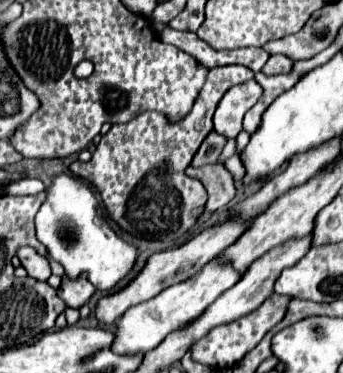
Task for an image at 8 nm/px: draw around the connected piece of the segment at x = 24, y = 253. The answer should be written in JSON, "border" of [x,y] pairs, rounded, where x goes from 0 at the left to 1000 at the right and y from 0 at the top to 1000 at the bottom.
{"border":[[[64,660],[47,670],[47,686],[58,692],[64,713],[76,718],[82,740],[99,745],[99,751],[117,751],[117,756],[134,756],[146,745],[146,713],[140,713],[140,697],[128,686],[117,686],[99,665],[87,660]]]}

